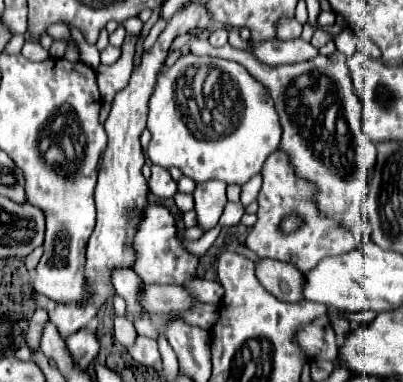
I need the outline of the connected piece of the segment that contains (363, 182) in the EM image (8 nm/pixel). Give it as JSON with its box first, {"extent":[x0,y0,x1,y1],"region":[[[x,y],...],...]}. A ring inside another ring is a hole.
{"extent":[189,39,377,229],"region":[[[197,39],[191,41],[189,47],[195,55],[213,55],[245,65],[245,69],[267,87],[283,127],[279,149],[291,155],[297,175],[319,185],[317,205],[323,213],[333,219],[337,217],[337,221],[349,229],[359,227],[363,223],[361,205],[367,195],[367,167],[375,165],[377,151],[361,129],[361,103],[353,91],[347,57],[341,51],[335,51],[329,57],[317,55],[313,61],[269,67],[259,63],[251,53],[235,49],[229,43],[211,47],[207,39]],[[329,111],[337,111],[337,117],[333,119],[335,129],[325,125]]]}

